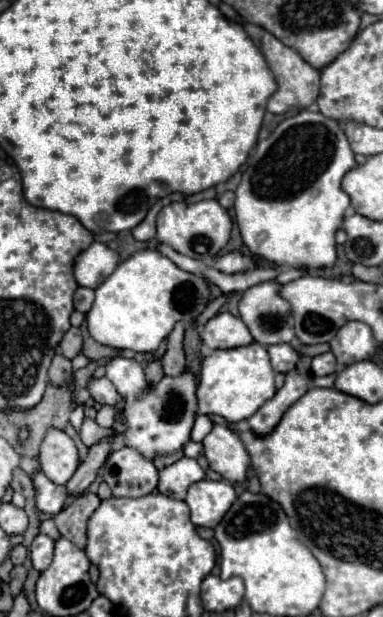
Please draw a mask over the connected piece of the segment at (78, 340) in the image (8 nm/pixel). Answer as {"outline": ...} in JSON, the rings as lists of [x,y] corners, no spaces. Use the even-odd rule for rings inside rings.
{"outline":[[[70,328],[64,338],[60,340],[60,352],[66,356],[66,358],[74,358],[78,356],[82,350],[82,334],[80,334],[80,328]]]}

